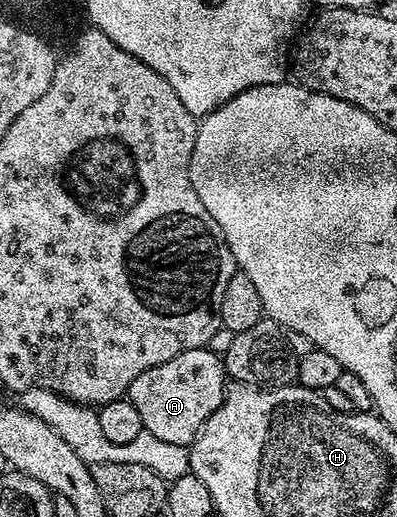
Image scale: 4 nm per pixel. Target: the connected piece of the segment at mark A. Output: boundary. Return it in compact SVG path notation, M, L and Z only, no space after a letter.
M206 347L185 350L177 354L177 358L169 358L169 362L161 362L161 366L153 366L137 374L126 399L137 406L144 432L165 442L173 442L173 446L187 448L199 437L207 419L219 409L228 387L229 377L223 369L222 355Z

